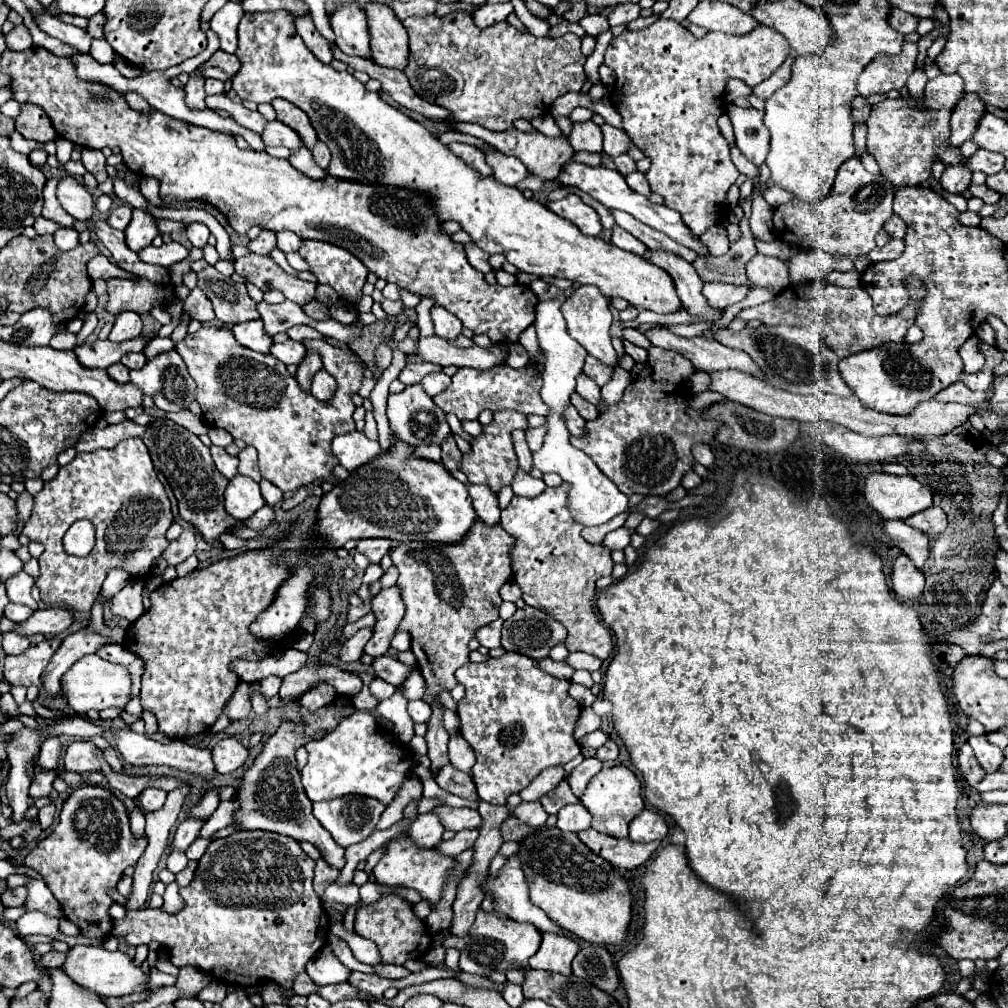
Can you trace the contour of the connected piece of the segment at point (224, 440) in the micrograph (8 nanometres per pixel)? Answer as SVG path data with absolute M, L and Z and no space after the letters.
M210 428L208 436L210 436L212 444L218 444L218 446L222 446L222 448L234 442L234 438L232 438L232 436L230 436L226 430L218 430L218 428Z

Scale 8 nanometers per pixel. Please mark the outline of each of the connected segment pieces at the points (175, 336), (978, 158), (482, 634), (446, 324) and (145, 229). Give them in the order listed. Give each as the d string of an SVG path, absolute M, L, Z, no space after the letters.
M183 312L182 314L184 322L180 324L171 334L171 338L174 341L174 344L178 344L181 342L187 335L187 329L190 324L191 318L186 312Z
M980 148L972 154L972 158L968 158L966 166L970 168L970 172L984 172L986 176L992 176L992 174L998 174L1000 170L1004 170L1004 156L998 152Z
M498 618L496 622L480 628L480 630L476 632L476 638L478 638L480 644L486 646L486 648L500 648L500 646L502 646L502 644L500 644L500 630L502 630L502 620Z
M434 306L430 312L432 312L432 322L434 322L434 326L436 326L436 334L438 334L440 338L454 340L454 338L460 334L462 322L460 322L454 314L450 314L446 308Z
M132 210L132 220L126 226L124 234L126 234L128 248L138 252L152 244L152 240L158 236L158 228L150 214L146 214L142 210Z

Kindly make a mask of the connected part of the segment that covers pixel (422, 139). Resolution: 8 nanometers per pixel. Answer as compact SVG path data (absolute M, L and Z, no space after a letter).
M274 10L274 12L264 12L264 14L244 14L244 18L240 20L240 26L238 26L238 52L236 56L240 58L242 62L242 68L238 70L238 74L232 78L232 88L234 92L242 98L242 100L252 100L256 104L264 104L264 102L272 102L274 98L282 98L282 100L288 100L292 102L294 106L298 106L300 110L304 110L310 118L310 124L314 126L316 134L318 134L318 140L324 142L330 152L332 152L332 160L330 160L330 166L328 166L328 174L334 176L334 178L344 178L344 180L350 180L350 182L360 182L360 184L384 184L384 186L398 186L398 188L406 188L406 190L414 190L418 194L426 194L434 212L438 214L438 220L440 222L448 222L448 220L454 220L462 226L462 230L466 230L470 234L470 238L488 254L504 254L506 260L510 264L514 264L518 270L522 272L530 272L534 276L540 276L540 278L546 278L546 276L552 276L552 278L564 278L564 280L570 280L570 282L578 282L578 284L592 284L592 286L598 286L600 292L606 296L606 298L624 298L628 300L632 306L636 308L644 308L644 310L652 310L652 312L658 312L658 314L670 314L670 312L678 312L680 310L680 298L672 286L672 278L668 278L668 274L664 270L660 270L656 264L650 264L646 258L642 256L636 256L632 252L626 252L626 250L620 250L618 246L610 244L610 242L604 242L602 238L598 236L586 236L582 234L572 222L560 218L558 214L554 214L552 210L548 210L544 204L540 204L538 200L528 200L524 198L524 194L518 190L518 188L508 188L500 182L496 182L494 178L482 178L472 166L460 162L460 158L456 154L452 154L448 150L448 146L444 146L428 128L424 128L420 122L408 118L404 112L392 108L388 102L384 102L380 98L378 92L368 92L364 88L362 82L358 82L350 72L338 72L334 70L332 66L328 64L322 64L312 52L310 48L304 44L304 40L300 38L300 34L296 32L294 28L294 16L288 14L286 10Z

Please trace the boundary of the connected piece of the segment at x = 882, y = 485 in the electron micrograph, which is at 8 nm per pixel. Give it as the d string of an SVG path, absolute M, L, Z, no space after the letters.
M874 472L866 478L866 502L884 520L906 520L932 506L932 492L912 476L890 476Z

